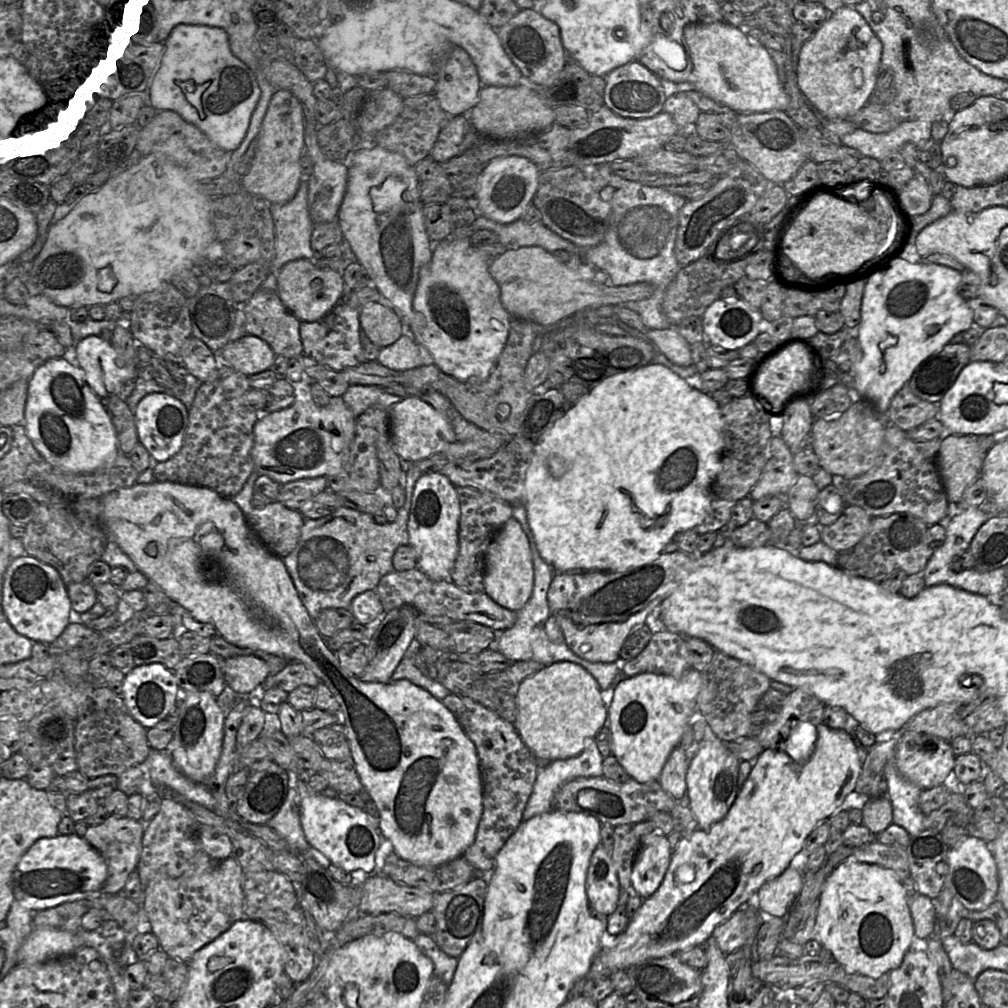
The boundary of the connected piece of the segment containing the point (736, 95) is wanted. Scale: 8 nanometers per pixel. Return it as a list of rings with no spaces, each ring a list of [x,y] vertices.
[[[725,21],[687,24],[683,39],[692,66],[690,83],[696,90],[737,113],[786,111],[788,99],[770,51],[751,41],[743,28]]]

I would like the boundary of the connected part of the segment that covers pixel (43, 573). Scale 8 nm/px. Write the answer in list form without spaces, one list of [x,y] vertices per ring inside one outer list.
[[[27,554],[12,559],[6,570],[2,608],[11,626],[34,642],[53,643],[71,622],[71,601],[60,573]]]

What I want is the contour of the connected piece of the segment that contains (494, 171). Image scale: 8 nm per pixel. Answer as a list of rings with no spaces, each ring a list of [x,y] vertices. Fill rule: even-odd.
[[[522,156],[496,157],[489,161],[478,178],[474,205],[480,215],[499,223],[510,223],[522,218],[538,189],[540,169]]]

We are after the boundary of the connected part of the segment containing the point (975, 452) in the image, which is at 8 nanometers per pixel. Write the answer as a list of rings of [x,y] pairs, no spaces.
[[[951,434],[941,440],[937,467],[950,504],[957,505],[965,490],[980,475],[987,452],[979,447],[978,435]]]

